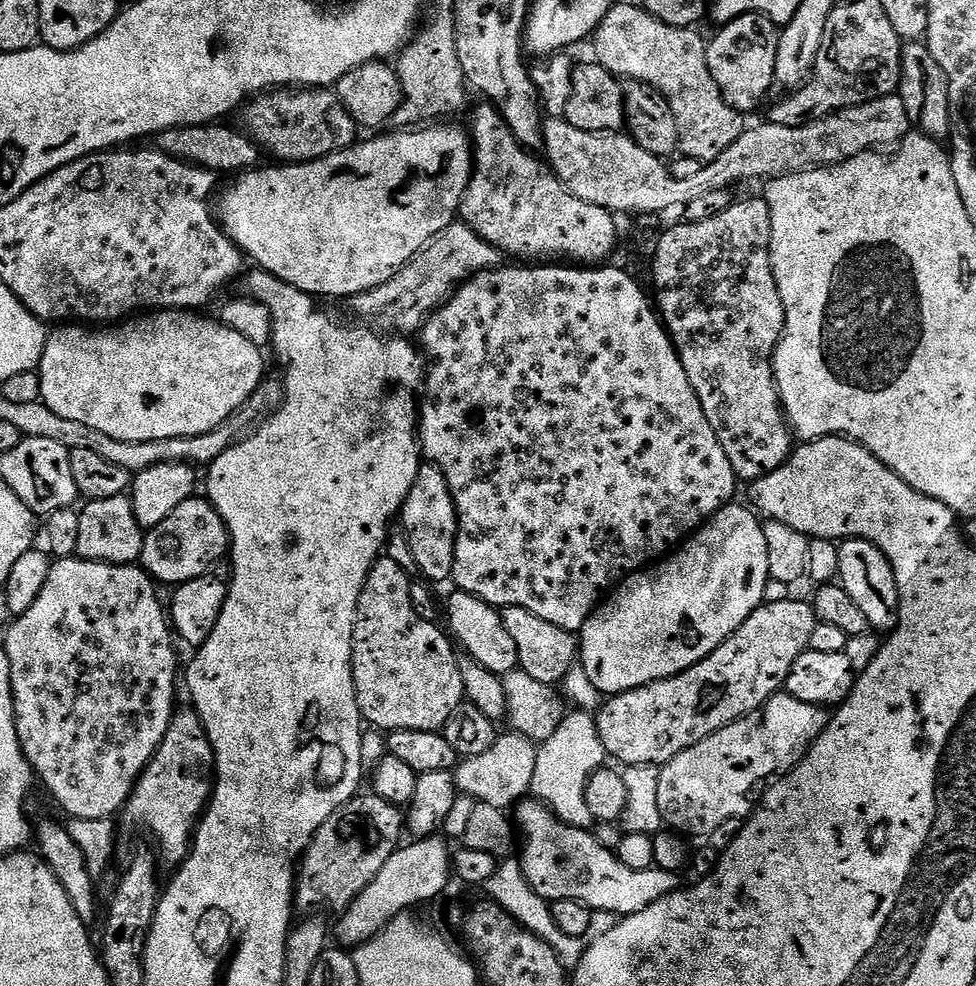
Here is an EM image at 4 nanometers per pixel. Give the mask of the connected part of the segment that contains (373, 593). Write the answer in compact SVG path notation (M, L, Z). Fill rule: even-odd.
M381 558L376 561L376 565L372 567L370 574L366 578L364 589L358 602L358 610L356 611L356 625L354 626L354 634L352 635L352 677L354 678L354 690L356 691L358 710L360 711L361 717L367 723L368 720L372 723L369 725L373 729L383 730L385 733L397 732L398 730L441 731L446 722L446 718L450 718L450 714L454 714L454 710L458 710L458 706L465 703L462 674L458 670L458 662L456 661L458 655L457 649L454 647L453 641L446 635L443 627L440 627L441 629L436 628L437 625L435 623L420 620L416 616L410 600L410 588L412 584L413 581L410 579L410 573L402 570L402 566L398 566L398 562Z

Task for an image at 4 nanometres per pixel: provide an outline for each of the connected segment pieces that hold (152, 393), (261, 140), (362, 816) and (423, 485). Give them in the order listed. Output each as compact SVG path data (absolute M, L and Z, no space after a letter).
M152 310L147 314L129 318L115 326L100 326L93 330L88 326L60 326L57 332L49 335L44 353L40 359L40 398L45 406L55 414L73 422L85 423L110 438L121 439L123 442L150 442L154 438L178 438L190 434L206 434L206 430L214 430L230 414L234 414L248 399L260 383L265 379L264 355L265 353L254 342L242 338L238 330L230 330L219 319L207 320L204 314L197 314L192 310Z
M285 86L267 92L261 92L255 98L247 101L243 109L247 131L253 140L260 145L265 153L277 156L277 161L284 164L304 164L308 160L317 160L323 156L329 156L335 152L341 152L344 148L351 148L357 143L358 125L354 118L342 106L335 91L328 88L305 88L303 86Z
M357 794L347 800L314 834L310 846L305 850L302 859L298 864L298 875L294 885L294 904L297 909L324 910L320 908L333 908L339 914L352 904L358 896L370 884L374 878L378 878L378 870L386 866L390 854L401 847L400 831L403 833L406 828L406 816L397 805L391 804L389 800L375 794Z
M421 463L418 478L414 478L414 486L410 486L410 494L406 494L406 502L400 507L398 520L399 523L404 523L402 531L408 540L410 554L414 554L416 572L424 575L425 577L421 577L433 585L440 584L443 580L451 581L460 527L446 474L442 474L438 466Z

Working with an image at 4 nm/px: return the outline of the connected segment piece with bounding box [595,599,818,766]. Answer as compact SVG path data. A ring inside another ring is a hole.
M769 599L767 602L761 604L760 607L756 608L754 614L750 614L750 618L746 618L746 622L742 622L742 626L738 626L738 630L734 630L734 634L730 634L730 638L726 638L726 642L722 642L722 646L718 646L709 656L702 658L702 662L690 666L686 671L679 672L676 676L671 676L665 680L655 680L646 686L638 686L629 692L623 692L617 696L607 697L595 713L596 729L602 738L602 746L604 747L605 753L607 753L611 759L613 756L613 758L617 760L615 763L620 766L638 764L663 766L663 764L670 758L682 754L682 750L686 750L690 746L702 742L702 738L706 738L710 734L722 730L726 726L730 726L735 720L740 720L744 716L749 716L752 712L760 711L771 696L776 695L777 692L781 691L781 689L787 685L790 670L794 666L794 662L798 662L800 655L802 655L803 652L808 651L810 634L814 634L814 626L818 622L816 619L816 611L813 610L811 603L809 603L807 599L771 600L772 599Z

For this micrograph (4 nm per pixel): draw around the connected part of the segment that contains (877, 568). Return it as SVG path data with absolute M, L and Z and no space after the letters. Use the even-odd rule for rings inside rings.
M848 538L838 547L838 570L840 587L850 598L854 598L862 614L866 614L869 629L880 634L891 633L900 623L900 595L892 564L886 554L882 554L882 550L870 542Z

